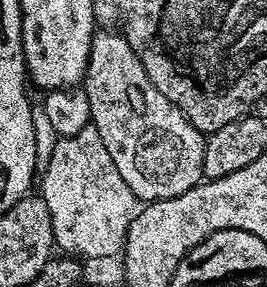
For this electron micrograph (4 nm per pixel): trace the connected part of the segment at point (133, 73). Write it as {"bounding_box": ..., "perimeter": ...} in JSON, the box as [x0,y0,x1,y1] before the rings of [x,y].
{"bounding_box":[83,30,206,201],"perimeter":[[[117,30],[94,35],[83,87],[89,103],[91,126],[99,130],[115,170],[131,186],[138,201],[175,198],[202,183],[206,137],[147,78],[135,50]]]}

